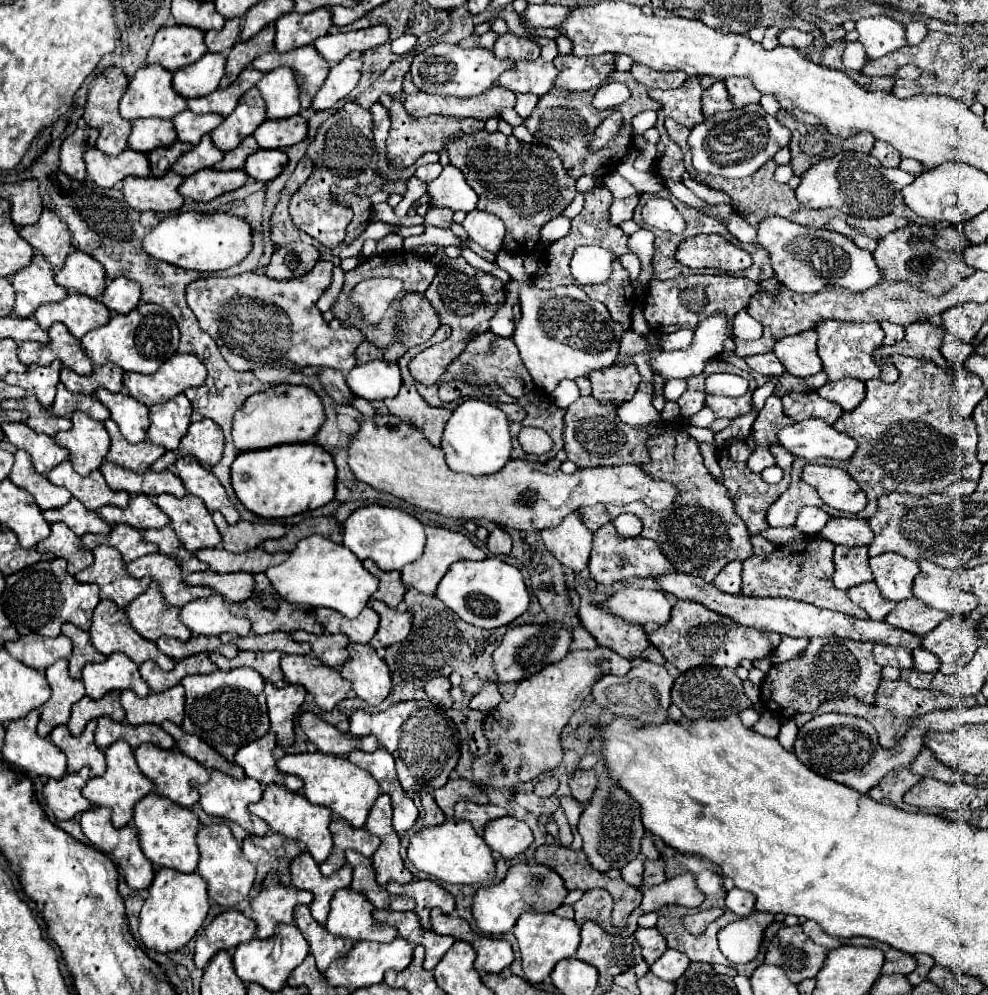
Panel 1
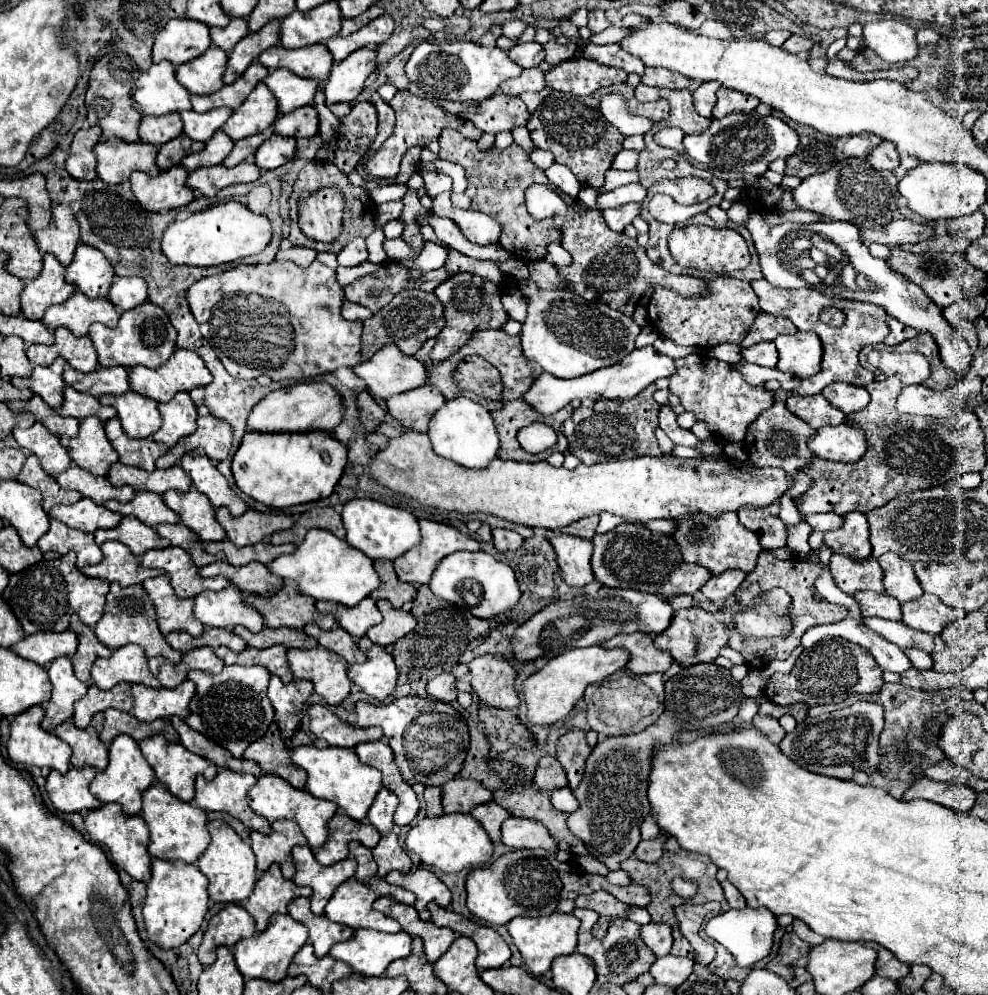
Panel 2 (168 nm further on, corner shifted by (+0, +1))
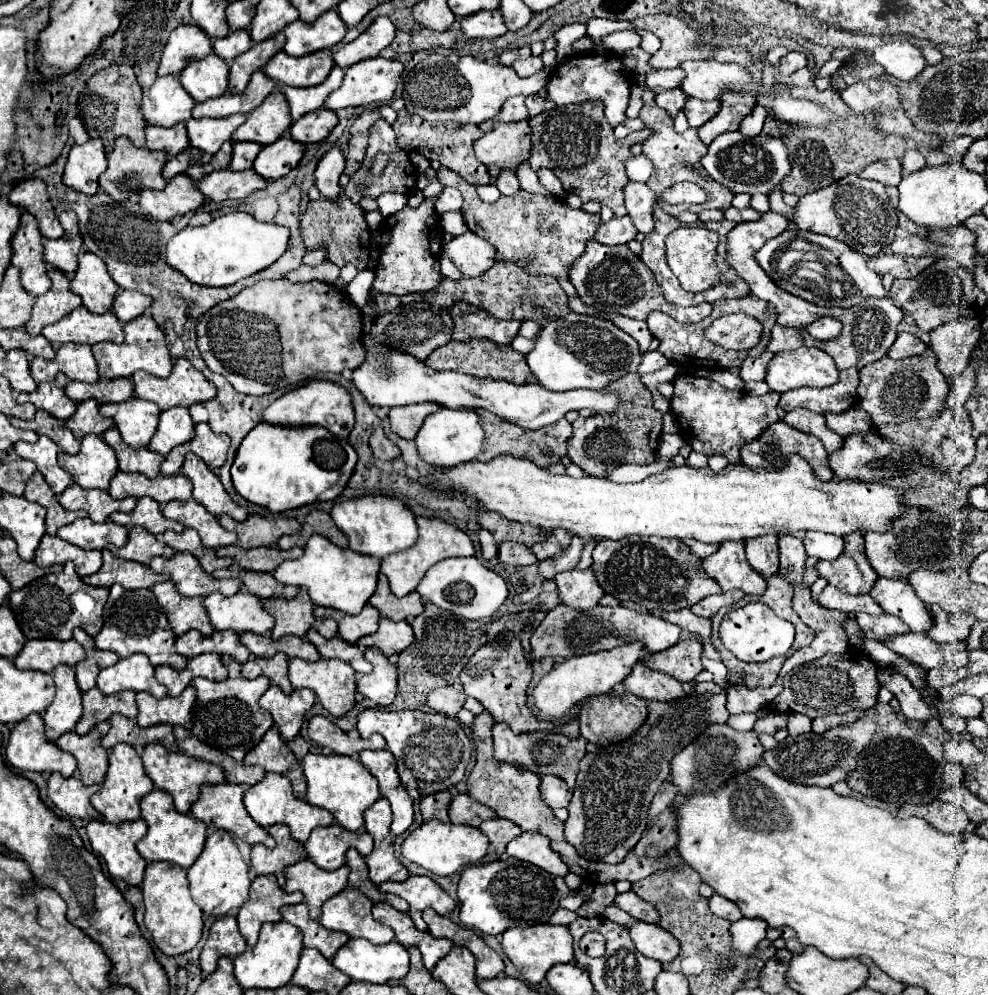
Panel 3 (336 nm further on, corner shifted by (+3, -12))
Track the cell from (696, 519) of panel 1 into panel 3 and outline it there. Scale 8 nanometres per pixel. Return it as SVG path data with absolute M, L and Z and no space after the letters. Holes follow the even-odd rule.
M723 542L713 556L703 560L703 570L713 576L723 590L737 588L745 594L757 596L767 588L765 578L749 568L743 542Z

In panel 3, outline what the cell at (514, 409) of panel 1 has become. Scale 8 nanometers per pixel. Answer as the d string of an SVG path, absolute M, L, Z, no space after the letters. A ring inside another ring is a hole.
M451 340L449 344L437 348L431 352L431 356L425 360L427 366L437 368L437 370L455 370L478 378L491 377L494 380L505 380L513 384L533 384L537 378L531 374L525 356L515 352L511 346L501 346L493 344L491 340L467 340L467 342L455 342Z

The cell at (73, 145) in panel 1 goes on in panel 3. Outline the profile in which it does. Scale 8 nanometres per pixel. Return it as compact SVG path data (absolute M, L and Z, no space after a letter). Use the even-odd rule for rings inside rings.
M87 140L85 144L75 144L67 158L63 184L91 196L97 192L97 180L105 172L105 168L107 154L101 140Z

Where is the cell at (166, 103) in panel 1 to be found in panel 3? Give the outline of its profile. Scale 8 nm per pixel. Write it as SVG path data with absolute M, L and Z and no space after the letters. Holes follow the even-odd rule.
M159 76L143 96L143 116L155 126L175 126L191 118L195 102L177 76Z

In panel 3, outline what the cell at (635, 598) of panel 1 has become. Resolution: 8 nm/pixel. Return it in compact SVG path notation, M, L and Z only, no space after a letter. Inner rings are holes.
M563 604L555 606L543 622L537 626L537 630L531 636L531 656L533 658L545 658L545 656L555 656L555 658L571 658L577 654L589 654L597 650L611 650L621 644L629 642L643 642L647 652L661 652L665 648L671 648L677 644L681 638L681 628L657 618L649 612L643 610L633 610L625 606L615 606L615 608L605 608L597 606L587 612L577 612L573 608L567 608Z

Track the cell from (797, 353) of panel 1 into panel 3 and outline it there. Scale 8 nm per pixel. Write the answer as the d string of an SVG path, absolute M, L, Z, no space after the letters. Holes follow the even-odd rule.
M807 346L793 352L775 354L765 376L769 388L779 394L803 386L825 388L833 386L837 380L839 372L833 360L825 352Z

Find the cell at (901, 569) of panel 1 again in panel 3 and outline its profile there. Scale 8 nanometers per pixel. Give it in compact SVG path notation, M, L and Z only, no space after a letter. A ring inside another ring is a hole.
M879 578L869 594L887 614L901 618L911 632L927 632L931 628L927 606L917 598L907 582Z

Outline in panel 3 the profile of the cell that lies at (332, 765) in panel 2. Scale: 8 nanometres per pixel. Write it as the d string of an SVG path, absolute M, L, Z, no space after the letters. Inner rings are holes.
M307 754L303 758L303 772L307 776L307 796L305 800L313 806L327 808L339 826L345 830L359 830L363 826L363 812L379 798L379 784L375 776L351 756L341 754ZM329 804L329 806L323 806Z

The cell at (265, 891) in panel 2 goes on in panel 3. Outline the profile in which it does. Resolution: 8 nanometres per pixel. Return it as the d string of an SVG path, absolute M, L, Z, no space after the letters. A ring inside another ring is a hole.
M257 876L251 882L249 900L241 906L237 914L239 930L249 946L257 944L259 930L265 922L279 922L281 914L279 908L283 904L299 904L303 902L301 892L287 894L279 888L273 876Z

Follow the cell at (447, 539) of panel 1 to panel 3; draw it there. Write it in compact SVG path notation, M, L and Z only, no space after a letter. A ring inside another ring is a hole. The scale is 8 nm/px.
M417 516L417 526L419 526L419 540L405 552L389 554L381 562L381 572L389 578L389 584L391 584L391 590L395 596L405 596L405 594L413 592L417 588L417 584L421 582L421 578L425 576L425 572L439 560L445 560L451 556L473 556L475 554L475 548L471 544L469 536L451 522L445 522L441 518Z

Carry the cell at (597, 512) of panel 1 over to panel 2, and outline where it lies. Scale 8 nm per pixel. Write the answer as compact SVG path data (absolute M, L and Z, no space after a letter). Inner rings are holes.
M594 515L594 517L588 517L588 519L578 519L578 523L568 525L564 531L570 533L570 535L592 539L594 533L596 533L596 527L598 527L598 519L600 519L600 515Z

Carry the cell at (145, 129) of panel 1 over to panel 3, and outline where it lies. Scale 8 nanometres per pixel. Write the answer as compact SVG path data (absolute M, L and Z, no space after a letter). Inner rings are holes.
M183 122L177 126L171 126L171 128L147 126L145 134L147 134L147 148L163 150L163 152L167 152L169 158L177 156L181 150L185 150L189 146L189 138L187 138L187 130L185 130Z

